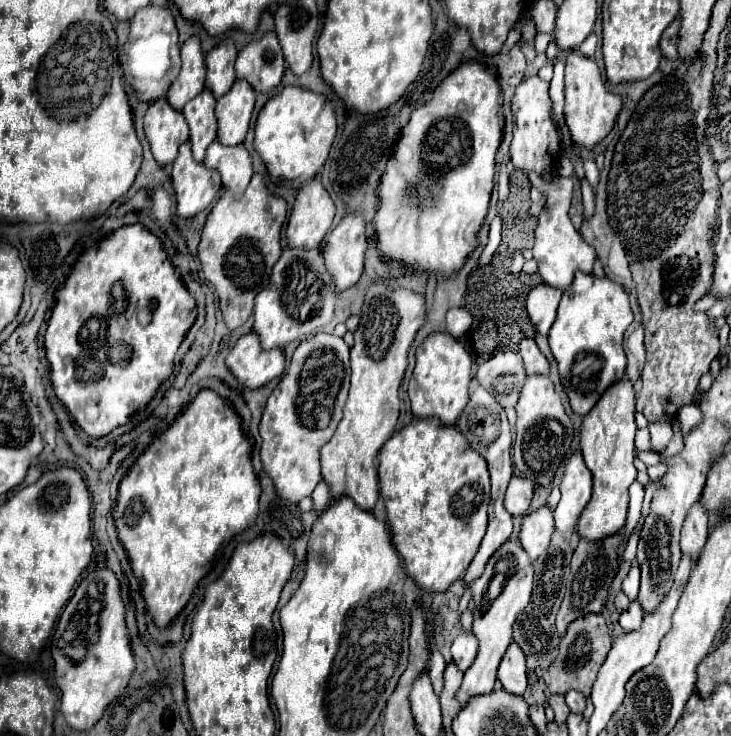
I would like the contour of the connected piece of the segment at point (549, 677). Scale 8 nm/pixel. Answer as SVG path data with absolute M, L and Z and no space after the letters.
M587 614L587 616L581 616L579 620L575 620L567 628L567 634L563 636L563 640L559 644L557 658L543 672L543 680L545 680L547 688L553 694L555 692L565 694L569 690L579 690L585 696L589 696L591 686L593 686L593 682L597 678L597 672L599 672L603 660L607 658L609 648L611 648L611 634L609 634L609 628L605 624L603 614Z

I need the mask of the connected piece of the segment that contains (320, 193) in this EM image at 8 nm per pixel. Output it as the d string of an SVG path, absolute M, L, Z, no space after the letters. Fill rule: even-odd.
M313 178L297 192L287 224L289 248L319 248L331 228L335 204L319 178Z

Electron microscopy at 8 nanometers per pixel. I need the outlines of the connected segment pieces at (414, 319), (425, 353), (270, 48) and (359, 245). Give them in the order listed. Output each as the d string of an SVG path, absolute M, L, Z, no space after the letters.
M377 282L367 290L361 324L355 332L355 346L351 348L351 386L349 396L343 406L343 418L331 436L327 444L319 450L321 458L321 474L323 480L329 486L331 498L343 498L349 496L355 500L355 504L361 510L373 512L377 498L379 498L379 486L377 486L377 454L381 446L389 440L389 436L395 430L397 418L399 418L399 384L407 368L407 352L413 344L413 338L417 330L425 324L427 318L427 306L425 300L409 290L393 290L385 282Z
M447 332L429 334L417 348L417 364L409 380L411 412L417 418L437 418L443 426L453 426L469 402L471 378L473 358L465 346Z
M275 32L247 44L235 60L237 80L247 80L255 92L271 92L281 84L285 62Z
M347 214L337 228L327 236L323 258L327 264L327 272L333 280L335 294L357 284L363 272L363 256L367 250L365 224L359 214Z

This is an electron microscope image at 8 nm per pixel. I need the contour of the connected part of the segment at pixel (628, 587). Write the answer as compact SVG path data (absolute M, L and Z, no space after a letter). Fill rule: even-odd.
M631 562L631 570L629 570L627 578L623 580L623 592L629 596L629 600L637 598L637 592L639 592L639 566L637 566L637 562Z

